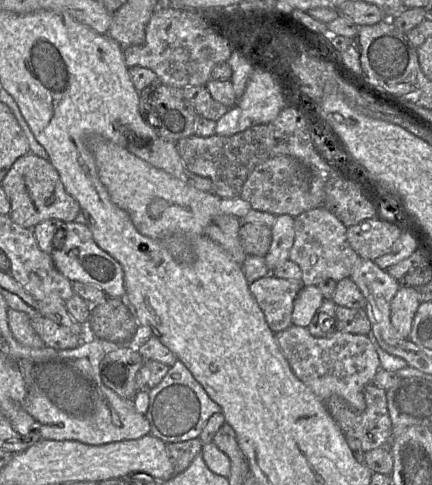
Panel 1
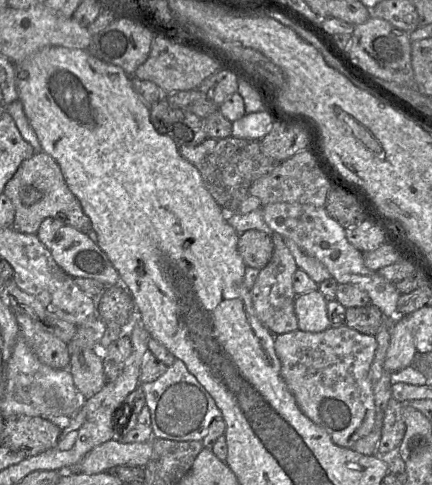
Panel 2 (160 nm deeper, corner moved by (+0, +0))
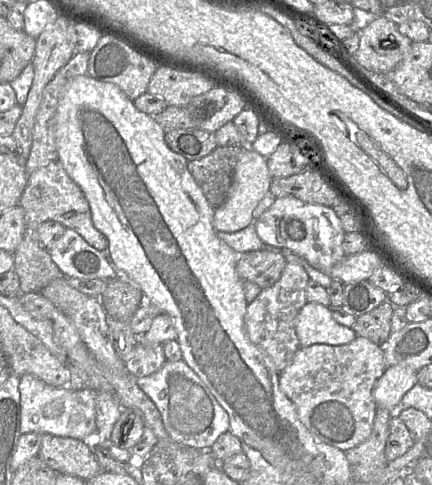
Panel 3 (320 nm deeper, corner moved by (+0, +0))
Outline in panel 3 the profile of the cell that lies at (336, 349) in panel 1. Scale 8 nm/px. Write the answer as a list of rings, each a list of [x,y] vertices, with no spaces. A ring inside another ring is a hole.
[[[357,336],[344,345],[314,344],[299,347],[279,374],[279,384],[296,407],[303,425],[320,441],[344,452],[368,438],[377,404],[373,387],[386,370],[383,347]]]

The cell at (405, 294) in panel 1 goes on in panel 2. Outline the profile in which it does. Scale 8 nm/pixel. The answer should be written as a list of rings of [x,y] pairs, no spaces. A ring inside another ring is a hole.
[[[397,316],[384,360],[384,368],[389,373],[404,369],[412,364],[416,353],[414,337],[408,327],[408,317]]]

